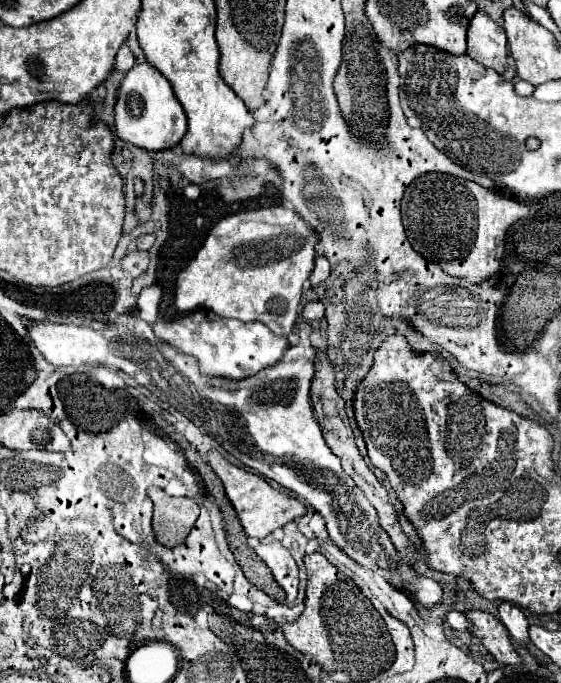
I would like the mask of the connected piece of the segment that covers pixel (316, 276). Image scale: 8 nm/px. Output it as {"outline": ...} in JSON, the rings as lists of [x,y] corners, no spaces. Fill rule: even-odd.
{"outline":[[[317,256],[317,258],[315,258],[315,270],[313,270],[309,282],[311,282],[313,286],[317,286],[317,284],[321,284],[323,280],[327,280],[329,272],[331,272],[331,268],[329,268],[329,260],[327,260],[325,256]]]}

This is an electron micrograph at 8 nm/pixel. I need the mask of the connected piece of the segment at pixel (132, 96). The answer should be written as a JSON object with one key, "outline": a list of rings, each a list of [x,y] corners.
{"outline":[[[137,62],[123,78],[119,92],[121,94],[115,104],[115,128],[123,140],[127,140],[129,144],[135,144],[143,150],[151,150],[151,154],[159,154],[163,150],[173,150],[181,142],[181,138],[187,132],[187,118],[185,118],[183,106],[179,104],[179,100],[175,100],[171,84],[153,66],[149,66],[147,62]]]}

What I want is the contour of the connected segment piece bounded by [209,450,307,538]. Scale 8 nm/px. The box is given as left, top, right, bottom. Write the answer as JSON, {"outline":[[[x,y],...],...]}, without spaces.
{"outline":[[[209,450],[209,464],[211,464],[213,472],[221,478],[221,482],[225,486],[225,492],[227,492],[227,498],[231,500],[233,508],[237,510],[237,516],[239,516],[241,526],[245,528],[247,536],[265,538],[273,530],[277,530],[277,528],[285,526],[287,522],[293,522],[293,520],[307,514],[307,508],[297,498],[293,498],[287,492],[275,490],[259,474],[253,474],[249,470],[243,470],[243,468],[237,468],[237,466],[229,464],[217,450]]]}

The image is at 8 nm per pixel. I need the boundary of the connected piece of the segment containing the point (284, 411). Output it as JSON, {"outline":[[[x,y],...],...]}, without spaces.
{"outline":[[[321,300],[307,302],[299,314],[299,334],[293,346],[277,364],[243,380],[201,374],[199,362],[193,356],[171,348],[153,332],[149,322],[135,314],[121,314],[113,328],[107,328],[105,332],[95,332],[83,326],[53,324],[47,320],[33,322],[29,336],[39,352],[55,366],[105,364],[133,376],[161,402],[171,404],[201,428],[201,432],[217,440],[239,462],[265,478],[275,480],[299,500],[309,502],[313,510],[325,518],[331,540],[349,558],[383,576],[393,588],[411,596],[415,604],[431,610],[441,604],[441,586],[435,580],[417,574],[395,550],[391,538],[379,526],[375,508],[371,508],[351,476],[343,472],[339,458],[327,448],[319,422],[313,416],[309,386],[315,372],[315,350],[309,336],[311,322],[323,318],[323,314],[325,306]]]}

